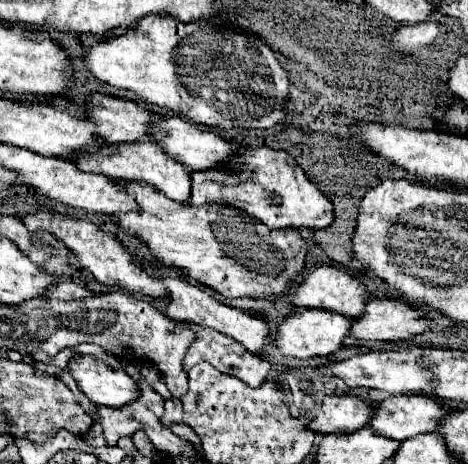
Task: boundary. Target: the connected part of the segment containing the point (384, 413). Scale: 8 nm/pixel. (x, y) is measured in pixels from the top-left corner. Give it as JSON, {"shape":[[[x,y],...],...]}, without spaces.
{"shape":[[[417,394],[417,396],[391,396],[383,402],[379,402],[373,408],[373,416],[369,420],[369,428],[377,434],[377,436],[385,436],[397,442],[403,442],[407,438],[413,438],[417,434],[427,434],[427,432],[435,432],[439,426],[439,420],[449,412],[449,408],[445,410],[439,402],[435,402],[429,396]]]}

